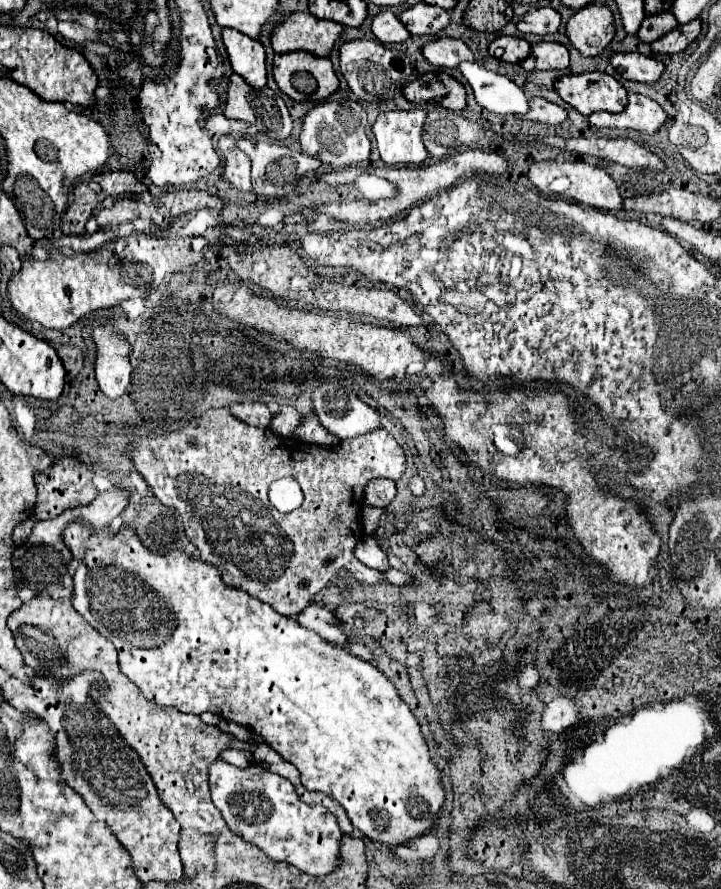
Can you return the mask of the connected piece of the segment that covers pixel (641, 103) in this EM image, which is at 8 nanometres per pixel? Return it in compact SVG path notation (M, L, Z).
M628 94L628 104L622 112L594 112L588 116L588 120L598 128L628 128L652 134L666 122L666 112L652 98L642 94Z

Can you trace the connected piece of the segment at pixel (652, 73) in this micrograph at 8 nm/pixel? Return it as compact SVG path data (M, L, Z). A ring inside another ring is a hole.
M616 52L610 56L610 64L622 74L626 80L634 82L656 82L664 72L664 64L640 52Z

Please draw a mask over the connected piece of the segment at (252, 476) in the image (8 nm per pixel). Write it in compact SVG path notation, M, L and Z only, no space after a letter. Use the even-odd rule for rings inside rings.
M212 408L202 416L192 418L172 434L152 438L132 434L128 458L134 462L154 496L162 504L178 510L186 536L200 550L200 560L218 566L222 580L228 586L254 594L254 598L270 604L282 616L296 616L304 610L314 594L326 588L340 568L350 570L360 582L366 584L388 580L394 586L414 586L408 574L394 568L388 572L372 570L354 556L354 546L362 538L360 508L366 484L372 478L390 478L396 482L406 470L404 450L386 428L372 430L370 434L362 434L358 438L340 440L338 446L314 446L240 422L226 408ZM284 476L296 478L304 492L304 504L288 514L278 512L268 502L270 482Z

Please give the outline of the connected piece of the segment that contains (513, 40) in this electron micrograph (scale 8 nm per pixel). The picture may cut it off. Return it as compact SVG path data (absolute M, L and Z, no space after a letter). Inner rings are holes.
M498 36L496 40L490 42L488 52L494 56L496 48L504 48L502 54L504 62L522 62L530 54L530 44L524 38L516 38L516 36Z

